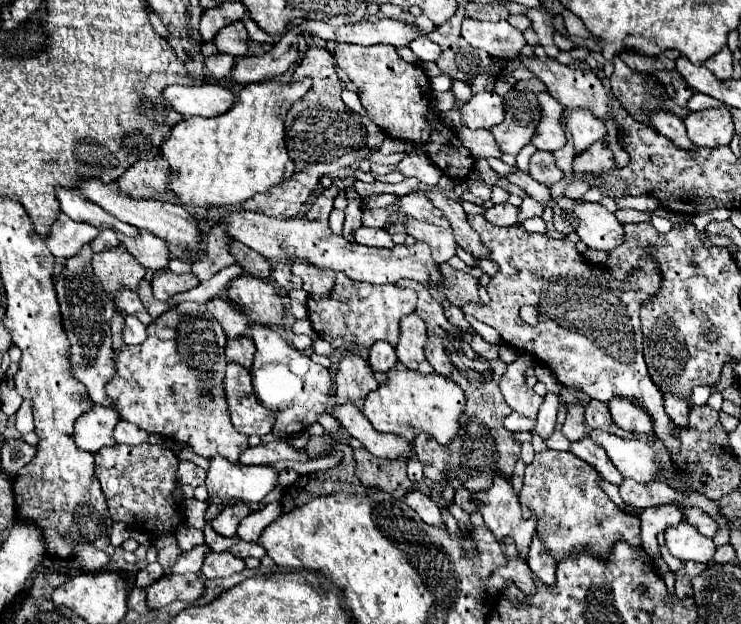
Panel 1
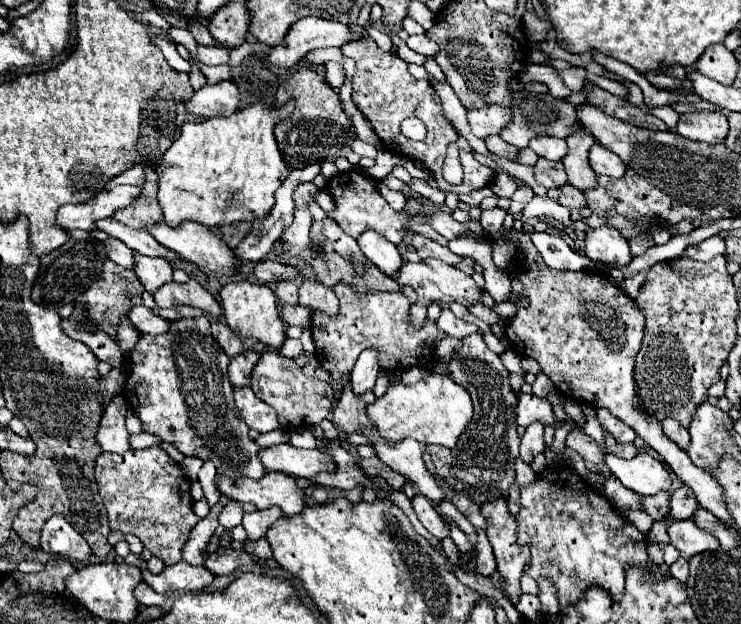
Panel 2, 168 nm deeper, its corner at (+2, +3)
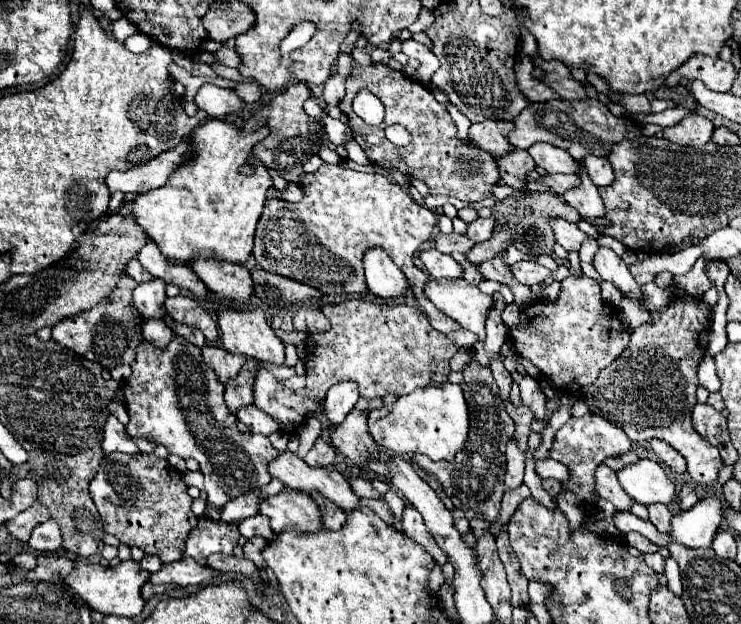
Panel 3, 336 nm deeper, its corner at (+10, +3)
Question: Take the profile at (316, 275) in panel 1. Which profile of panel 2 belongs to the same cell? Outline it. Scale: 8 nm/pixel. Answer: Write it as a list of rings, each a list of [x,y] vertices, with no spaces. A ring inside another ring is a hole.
[[[300,279],[300,293],[298,293],[298,303],[310,309],[320,309],[326,311],[328,315],[336,313],[338,307],[338,297],[334,295],[332,287],[322,285],[316,279]]]

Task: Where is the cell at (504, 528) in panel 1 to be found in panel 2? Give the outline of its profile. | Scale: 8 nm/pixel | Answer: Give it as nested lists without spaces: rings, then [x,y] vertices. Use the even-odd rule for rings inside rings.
[[[504,497],[484,503],[482,515],[488,521],[486,533],[494,547],[498,571],[506,579],[506,591],[510,595],[510,601],[516,605],[522,593],[520,577],[530,561],[530,547],[518,545],[518,523],[516,517],[508,511],[508,503]]]

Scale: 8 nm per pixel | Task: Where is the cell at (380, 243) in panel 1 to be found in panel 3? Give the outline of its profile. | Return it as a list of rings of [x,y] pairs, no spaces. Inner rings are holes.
[[[368,251],[368,255],[364,255],[364,269],[370,293],[384,299],[384,303],[392,303],[406,297],[408,281],[404,279],[404,273],[392,263],[392,259],[384,255],[384,251]]]

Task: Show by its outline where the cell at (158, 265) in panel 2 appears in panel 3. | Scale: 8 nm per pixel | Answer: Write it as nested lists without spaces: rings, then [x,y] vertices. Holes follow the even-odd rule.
[[[154,279],[148,283],[140,283],[134,289],[134,307],[146,319],[164,319],[164,299],[166,299],[166,283],[162,279]]]

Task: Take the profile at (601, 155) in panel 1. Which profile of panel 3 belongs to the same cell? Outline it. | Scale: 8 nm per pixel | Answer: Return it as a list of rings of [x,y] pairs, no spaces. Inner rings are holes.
[[[588,155],[588,159],[584,159],[584,169],[596,187],[604,187],[614,181],[614,171],[608,159],[596,159],[594,155]]]

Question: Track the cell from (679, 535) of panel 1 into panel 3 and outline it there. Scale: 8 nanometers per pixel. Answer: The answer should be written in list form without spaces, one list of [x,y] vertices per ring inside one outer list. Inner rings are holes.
[[[706,497],[692,509],[672,517],[672,539],[686,547],[710,547],[714,535],[724,519],[722,503],[718,497]]]

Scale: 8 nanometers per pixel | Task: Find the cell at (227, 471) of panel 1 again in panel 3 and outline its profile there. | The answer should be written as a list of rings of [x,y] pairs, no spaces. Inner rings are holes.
[[[284,491],[284,495],[274,495],[262,501],[260,513],[270,519],[274,535],[288,529],[298,533],[322,531],[322,517],[310,495],[300,495],[300,491]]]

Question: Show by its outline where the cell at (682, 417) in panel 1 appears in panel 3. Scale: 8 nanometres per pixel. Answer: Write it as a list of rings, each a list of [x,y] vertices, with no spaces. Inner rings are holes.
[[[652,439],[652,441],[650,441],[650,447],[652,447],[652,451],[660,457],[660,461],[666,463],[674,473],[684,473],[684,471],[686,471],[684,457],[682,457],[676,449],[668,447],[668,445],[666,445],[664,441],[660,441],[660,439]]]

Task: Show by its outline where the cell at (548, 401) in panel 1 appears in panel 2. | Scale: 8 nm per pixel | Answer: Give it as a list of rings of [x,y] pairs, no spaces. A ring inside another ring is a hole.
[[[532,423],[520,443],[520,457],[530,463],[538,453],[542,453],[546,449],[544,445],[544,423]]]

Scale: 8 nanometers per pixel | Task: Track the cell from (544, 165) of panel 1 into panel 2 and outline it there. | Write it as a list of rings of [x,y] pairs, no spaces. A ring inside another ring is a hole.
[[[538,159],[538,163],[534,165],[534,177],[540,185],[544,185],[546,189],[552,189],[552,187],[562,187],[568,177],[566,177],[566,171],[564,171],[564,165],[560,161],[546,161],[546,159]]]

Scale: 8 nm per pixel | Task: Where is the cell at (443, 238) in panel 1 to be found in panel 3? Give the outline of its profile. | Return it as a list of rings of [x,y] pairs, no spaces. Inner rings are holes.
[[[430,249],[420,253],[422,263],[426,265],[428,273],[432,277],[444,277],[444,279],[460,279],[464,275],[462,267],[452,259],[452,255],[444,255],[438,249]]]

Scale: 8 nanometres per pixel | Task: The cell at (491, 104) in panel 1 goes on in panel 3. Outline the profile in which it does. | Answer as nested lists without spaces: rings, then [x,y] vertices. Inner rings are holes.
[[[482,121],[482,123],[474,123],[470,127],[470,141],[480,145],[480,149],[492,153],[492,155],[508,155],[514,151],[514,145],[510,145],[508,141],[508,133],[514,129],[514,123],[504,123],[504,121]]]

